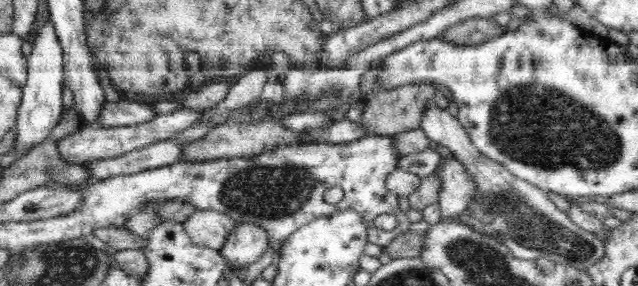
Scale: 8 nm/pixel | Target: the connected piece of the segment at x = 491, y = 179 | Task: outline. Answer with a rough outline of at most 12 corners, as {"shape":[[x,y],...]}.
{"shape":[[436,104],[420,128],[465,165],[455,220],[513,257],[587,270],[605,243],[487,158]]}

